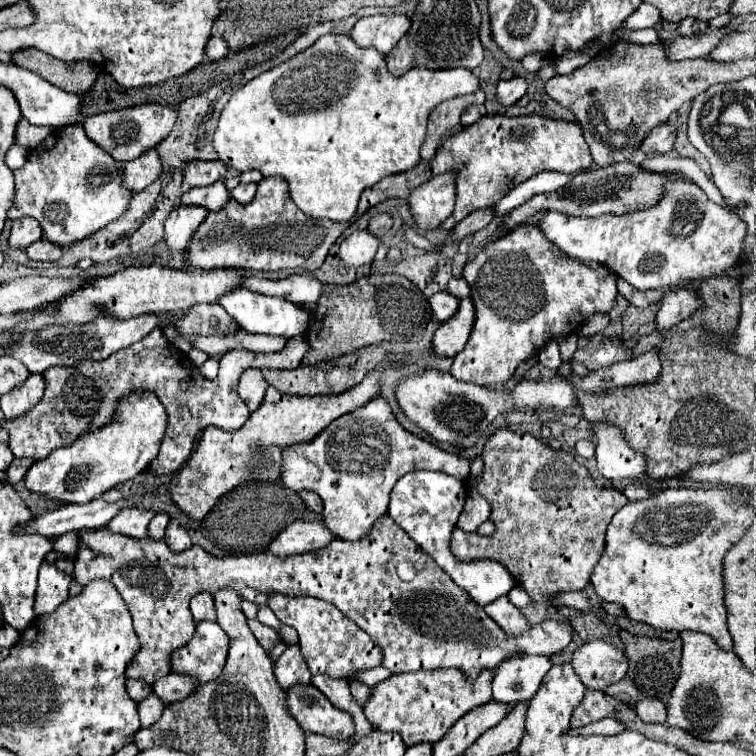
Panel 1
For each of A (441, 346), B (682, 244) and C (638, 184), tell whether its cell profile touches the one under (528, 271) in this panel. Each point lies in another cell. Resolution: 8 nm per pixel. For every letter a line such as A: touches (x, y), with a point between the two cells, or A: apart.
A: touches (472, 326)
B: touches (554, 244)
C: touches (513, 227)

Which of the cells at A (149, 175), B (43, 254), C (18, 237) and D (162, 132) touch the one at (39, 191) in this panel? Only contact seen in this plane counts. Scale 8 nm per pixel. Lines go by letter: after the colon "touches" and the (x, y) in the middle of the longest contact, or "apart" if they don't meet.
A: touches (122, 184)
B: touches (52, 242)
C: touches (34, 219)
D: touches (100, 146)

